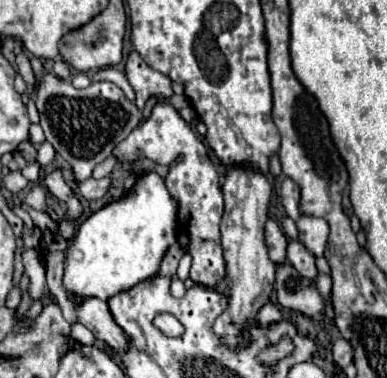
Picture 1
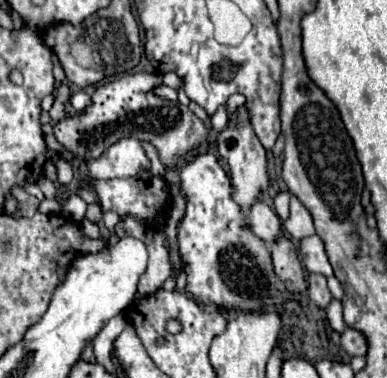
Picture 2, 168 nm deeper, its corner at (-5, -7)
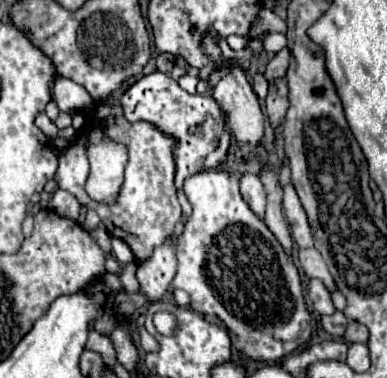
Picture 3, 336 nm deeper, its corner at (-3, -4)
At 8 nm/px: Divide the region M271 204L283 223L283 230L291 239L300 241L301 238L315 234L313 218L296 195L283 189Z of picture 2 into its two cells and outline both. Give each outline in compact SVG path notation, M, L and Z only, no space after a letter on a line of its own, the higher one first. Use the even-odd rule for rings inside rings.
M283 189L279 192L276 198L271 201L273 209L277 212L277 216L279 216L280 221L286 222L289 214L289 199L290 199L290 191Z
M290 194L289 214L288 220L283 222L283 230L287 236L300 241L301 238L315 234L315 226L309 210L294 194Z

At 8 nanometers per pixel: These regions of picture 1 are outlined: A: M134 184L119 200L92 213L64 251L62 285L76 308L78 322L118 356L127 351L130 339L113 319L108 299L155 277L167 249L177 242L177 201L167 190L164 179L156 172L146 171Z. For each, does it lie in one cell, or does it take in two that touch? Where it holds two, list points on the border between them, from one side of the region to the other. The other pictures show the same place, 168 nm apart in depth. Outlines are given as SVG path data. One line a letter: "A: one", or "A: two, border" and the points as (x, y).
A: two, border (107, 302), (98, 297), (92, 297), (84, 300), (76, 308)

